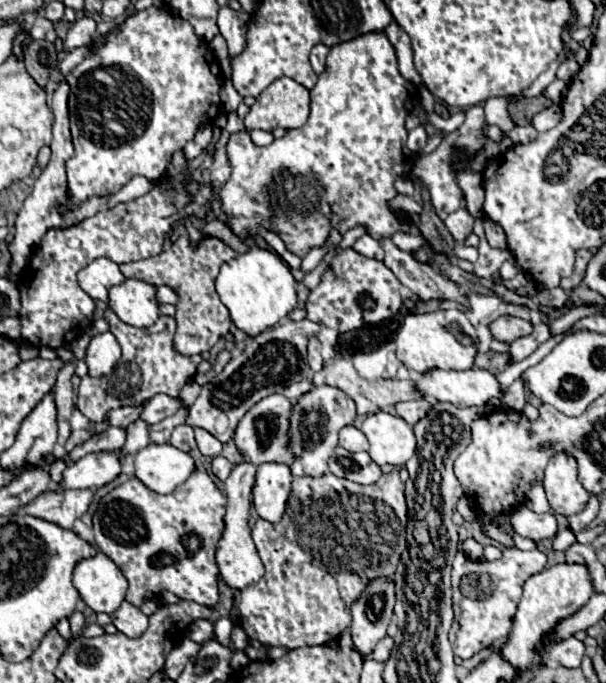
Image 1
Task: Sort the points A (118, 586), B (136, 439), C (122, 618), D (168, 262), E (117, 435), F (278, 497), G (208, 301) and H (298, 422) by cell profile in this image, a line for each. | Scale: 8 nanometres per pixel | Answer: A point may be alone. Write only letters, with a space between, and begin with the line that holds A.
A
B
C
D G
E
F
H

